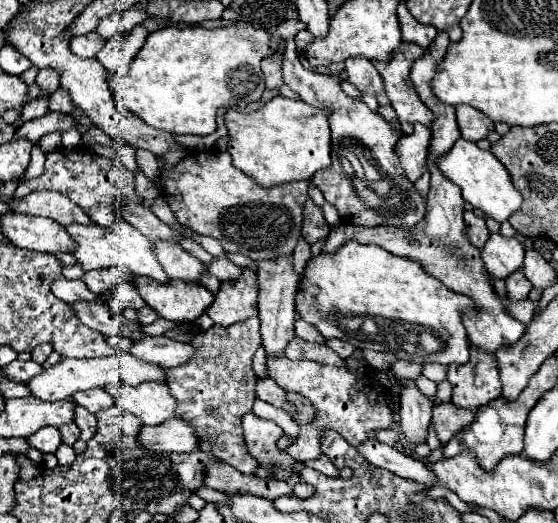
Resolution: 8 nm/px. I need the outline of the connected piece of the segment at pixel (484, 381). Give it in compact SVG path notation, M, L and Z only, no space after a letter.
M470 348L468 364L450 366L448 382L454 386L452 404L466 410L478 410L500 396L496 358L484 356L484 352L476 352L476 348Z

